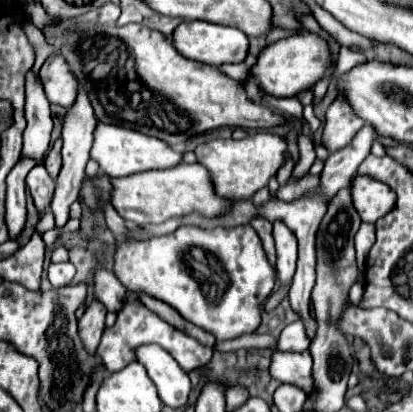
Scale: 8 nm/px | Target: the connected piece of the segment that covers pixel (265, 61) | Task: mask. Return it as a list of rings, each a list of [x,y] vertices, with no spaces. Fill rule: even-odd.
[[[302,32],[266,46],[258,54],[256,64],[250,68],[250,82],[270,96],[278,96],[278,98],[296,96],[298,92],[312,88],[322,76],[326,76],[328,68],[330,68],[328,44],[318,34]]]

